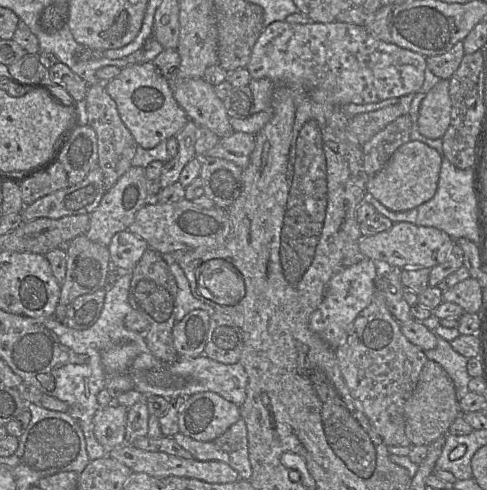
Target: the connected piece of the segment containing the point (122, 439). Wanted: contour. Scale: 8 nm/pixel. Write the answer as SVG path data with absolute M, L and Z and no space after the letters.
M120 404L101 407L94 415L94 433L106 450L126 443L126 422L128 408Z

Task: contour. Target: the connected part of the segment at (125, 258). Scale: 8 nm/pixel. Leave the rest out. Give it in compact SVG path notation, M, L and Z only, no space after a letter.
M128 230L117 232L108 245L111 264L121 270L132 270L149 248L145 240Z

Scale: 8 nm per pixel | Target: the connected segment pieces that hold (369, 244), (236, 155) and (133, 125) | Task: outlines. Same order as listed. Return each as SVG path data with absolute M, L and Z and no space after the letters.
M399 222L394 223L386 231L362 237L359 241L358 248L362 258L376 262L381 268L431 269L446 259L454 243L456 243L455 240L437 228Z
M233 132L230 136L220 138L218 143L206 153L206 156L228 160L244 169L250 162L250 155L254 148L255 135Z
M153 62L130 65L118 76L105 83L105 89L115 101L118 114L138 146L153 149L161 141L175 137L189 118L178 105L171 83L158 71Z

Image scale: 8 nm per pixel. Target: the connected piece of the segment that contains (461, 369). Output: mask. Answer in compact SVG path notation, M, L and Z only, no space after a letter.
M436 335L437 345L431 350L423 351L428 360L437 362L447 372L453 381L456 397L459 401L469 391L471 379L467 372L468 359L456 352L448 341Z

